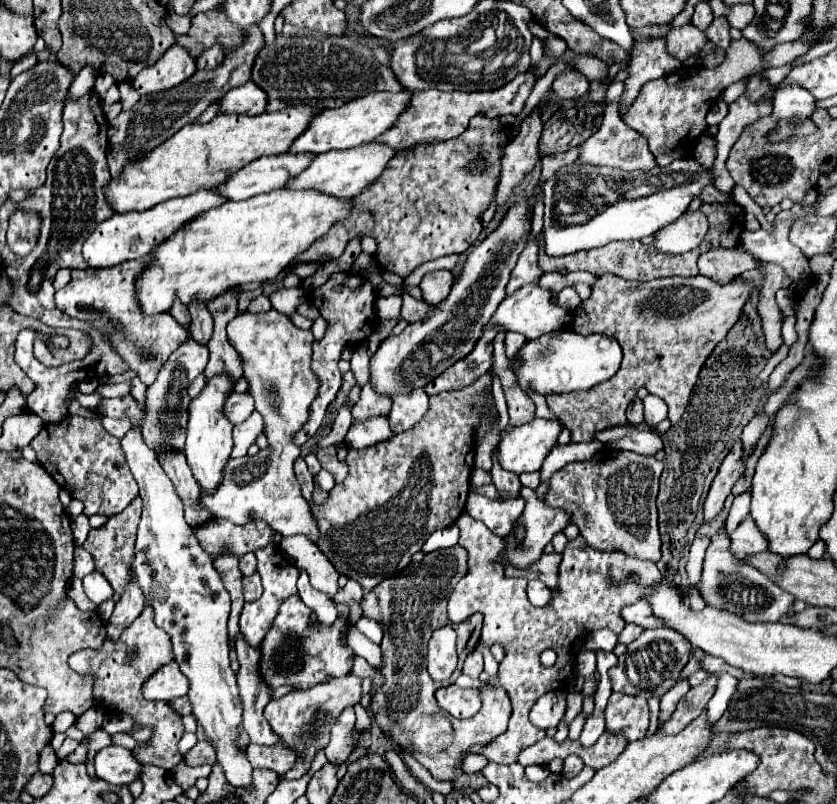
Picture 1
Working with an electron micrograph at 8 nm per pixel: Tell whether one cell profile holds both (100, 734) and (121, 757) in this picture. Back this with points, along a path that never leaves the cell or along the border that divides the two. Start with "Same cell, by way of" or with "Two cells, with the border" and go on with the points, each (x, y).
Two cells, with the border (98, 778), (95, 772), (94, 758), (100, 750), (103, 750), (104, 748), (113, 745)

